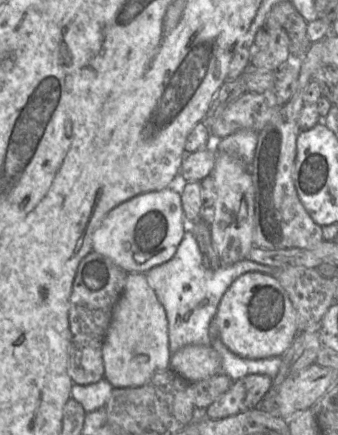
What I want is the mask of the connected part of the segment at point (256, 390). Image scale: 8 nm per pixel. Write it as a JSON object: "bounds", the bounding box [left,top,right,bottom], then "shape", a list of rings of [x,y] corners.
{"bounds":[207,374,273,419],"shape":[[[249,374],[233,382],[230,388],[207,407],[207,417],[221,419],[256,408],[269,391],[273,378]]]}

